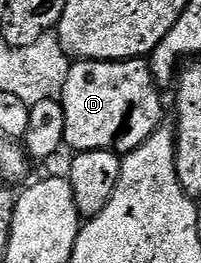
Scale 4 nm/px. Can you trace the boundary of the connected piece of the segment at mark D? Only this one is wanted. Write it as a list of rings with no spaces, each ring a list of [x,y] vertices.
[[[145,58],[141,59],[113,59],[112,61],[96,61],[95,59],[79,59],[71,62],[71,71],[68,73],[68,81],[64,84],[61,93],[62,108],[64,109],[64,137],[66,138],[65,146],[71,147],[71,152],[80,151],[112,151],[119,156],[125,157],[130,152],[136,150],[140,145],[144,145],[144,141],[148,141],[148,137],[152,137],[152,133],[163,126],[162,119],[162,95],[158,82],[152,77],[150,72],[150,64]]]

